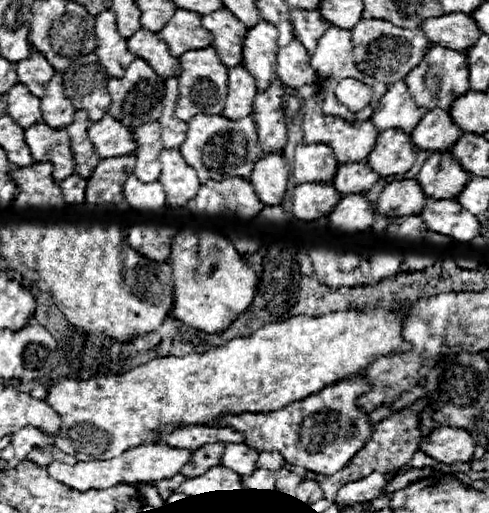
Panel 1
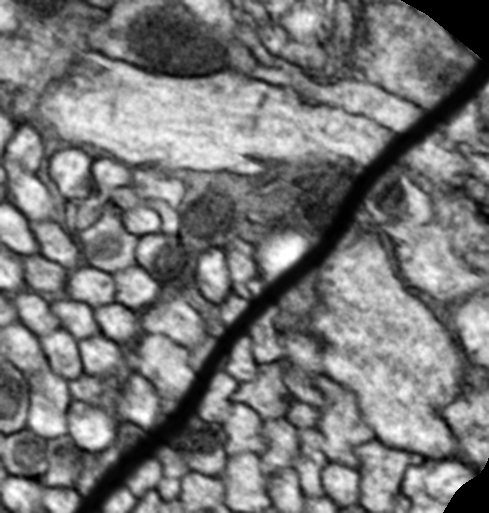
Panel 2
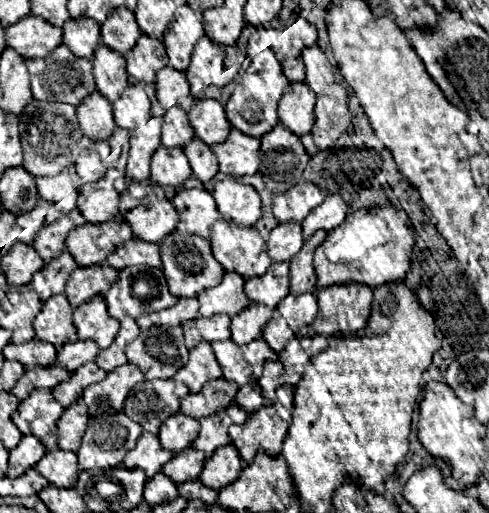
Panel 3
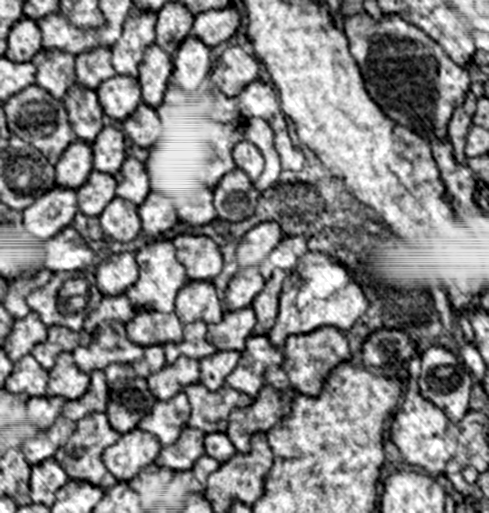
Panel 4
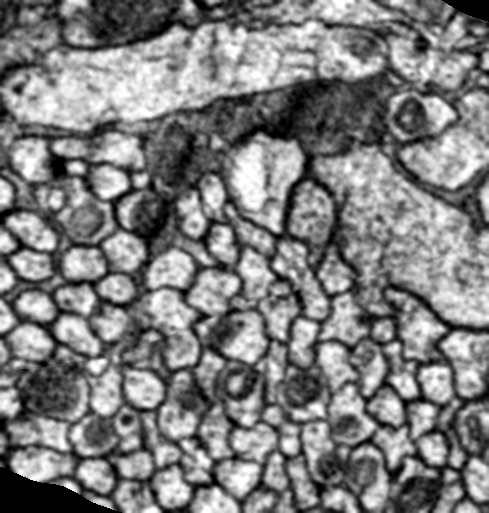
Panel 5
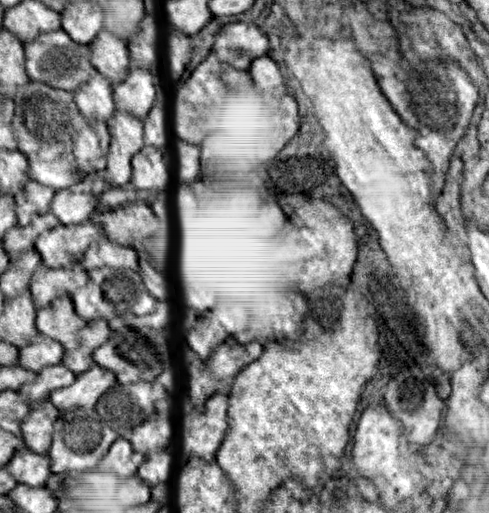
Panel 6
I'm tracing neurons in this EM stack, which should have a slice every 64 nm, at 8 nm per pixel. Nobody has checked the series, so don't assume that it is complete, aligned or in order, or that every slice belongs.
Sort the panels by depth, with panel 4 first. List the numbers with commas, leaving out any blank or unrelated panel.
4, 2, 5, 3, 6, 1

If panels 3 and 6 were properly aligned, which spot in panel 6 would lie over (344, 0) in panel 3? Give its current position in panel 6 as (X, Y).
(300, 11)

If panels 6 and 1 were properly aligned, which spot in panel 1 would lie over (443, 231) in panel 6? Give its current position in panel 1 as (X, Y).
(195, 422)

